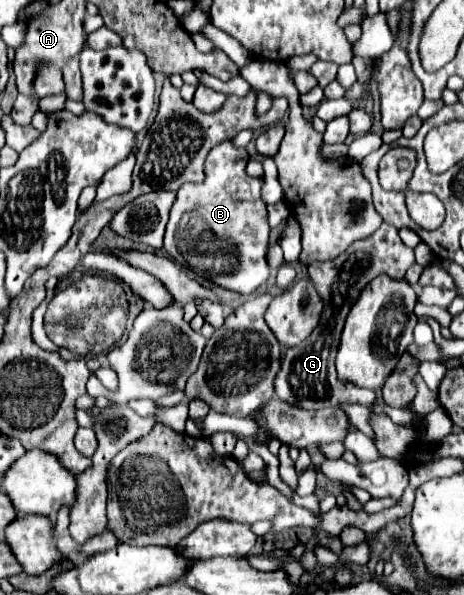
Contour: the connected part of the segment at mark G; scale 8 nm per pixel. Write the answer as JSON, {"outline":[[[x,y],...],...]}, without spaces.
{"outline":[[[383,223],[371,237],[363,241],[355,241],[351,249],[341,253],[339,257],[323,263],[309,263],[307,273],[315,281],[317,289],[321,291],[325,299],[325,309],[321,315],[319,327],[305,339],[301,345],[291,347],[285,351],[281,359],[281,371],[275,379],[275,393],[289,401],[291,405],[303,407],[303,409],[323,409],[327,407],[337,407],[343,403],[359,403],[369,409],[375,405],[375,391],[371,389],[361,389],[351,383],[343,383],[337,379],[335,371],[335,355],[339,347],[339,337],[343,331],[345,317],[357,299],[357,295],[367,287],[367,283],[381,273],[391,275],[393,279],[403,279],[405,271],[415,263],[413,249],[407,247],[399,235],[397,229]]]}

